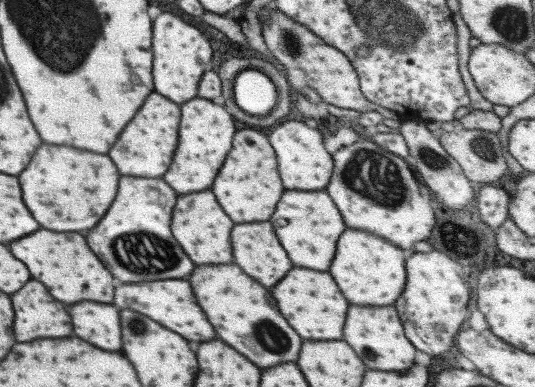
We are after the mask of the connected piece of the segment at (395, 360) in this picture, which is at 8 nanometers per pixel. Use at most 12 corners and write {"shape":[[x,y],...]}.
{"shape":[[393,305],[349,306],[343,340],[367,369],[402,371],[416,348]]}

